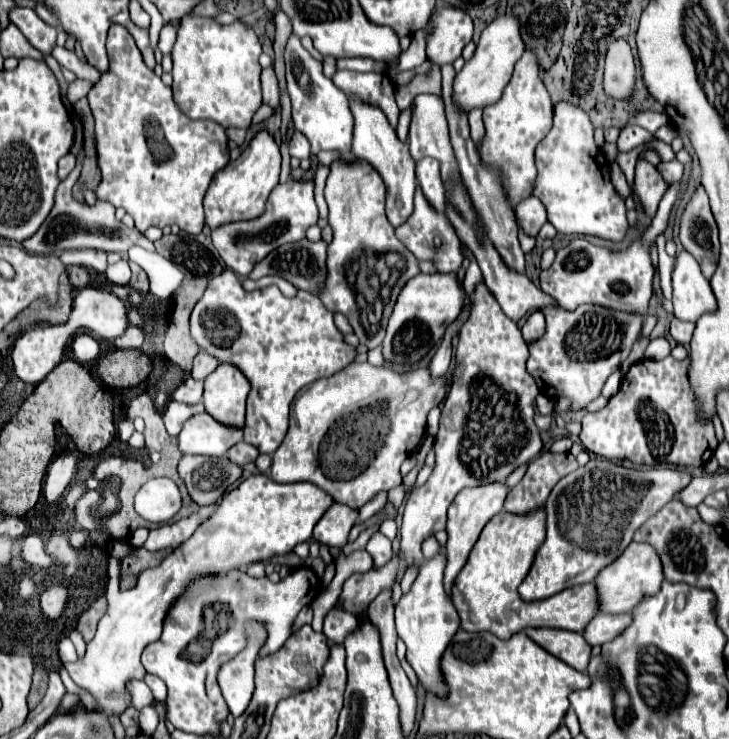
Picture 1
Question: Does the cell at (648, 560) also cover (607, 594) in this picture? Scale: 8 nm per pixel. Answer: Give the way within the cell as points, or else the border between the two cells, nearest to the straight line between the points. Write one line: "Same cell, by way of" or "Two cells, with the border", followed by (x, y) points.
Same cell, by way of (627, 571)

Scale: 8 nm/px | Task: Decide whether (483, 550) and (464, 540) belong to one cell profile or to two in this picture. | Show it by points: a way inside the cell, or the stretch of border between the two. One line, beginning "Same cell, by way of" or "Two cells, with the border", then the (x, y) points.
Two cells, with the border (450, 593), (454, 579), (466, 564), (470, 551), (472, 551), (476, 541), (478, 541), (482, 529), (492, 520), (492, 517), (495, 517), (503, 510)

